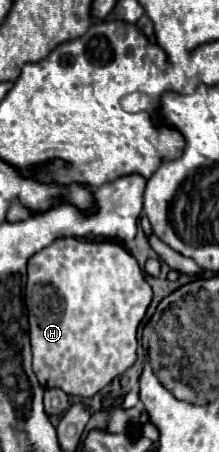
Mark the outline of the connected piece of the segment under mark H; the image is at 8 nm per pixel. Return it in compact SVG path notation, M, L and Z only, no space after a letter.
M57 239L29 259L25 303L29 311L29 335L33 347L33 371L45 389L61 389L67 395L93 397L137 359L137 327L151 303L151 287L143 279L135 257L119 243L93 243L83 239Z

